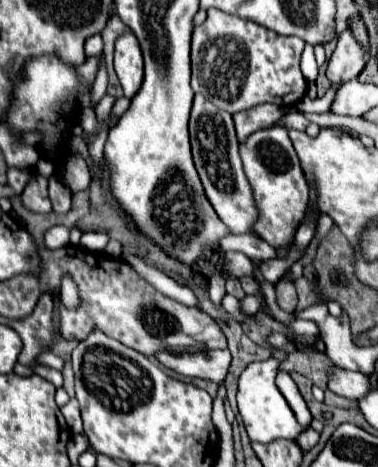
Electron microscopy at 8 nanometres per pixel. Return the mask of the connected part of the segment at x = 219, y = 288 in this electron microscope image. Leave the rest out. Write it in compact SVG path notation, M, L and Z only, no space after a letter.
M216 274L214 278L210 278L210 290L208 290L208 294L210 294L210 300L212 300L216 306L222 304L222 298L224 298L224 294L226 294L224 282L226 282L226 280L224 280L220 274Z

